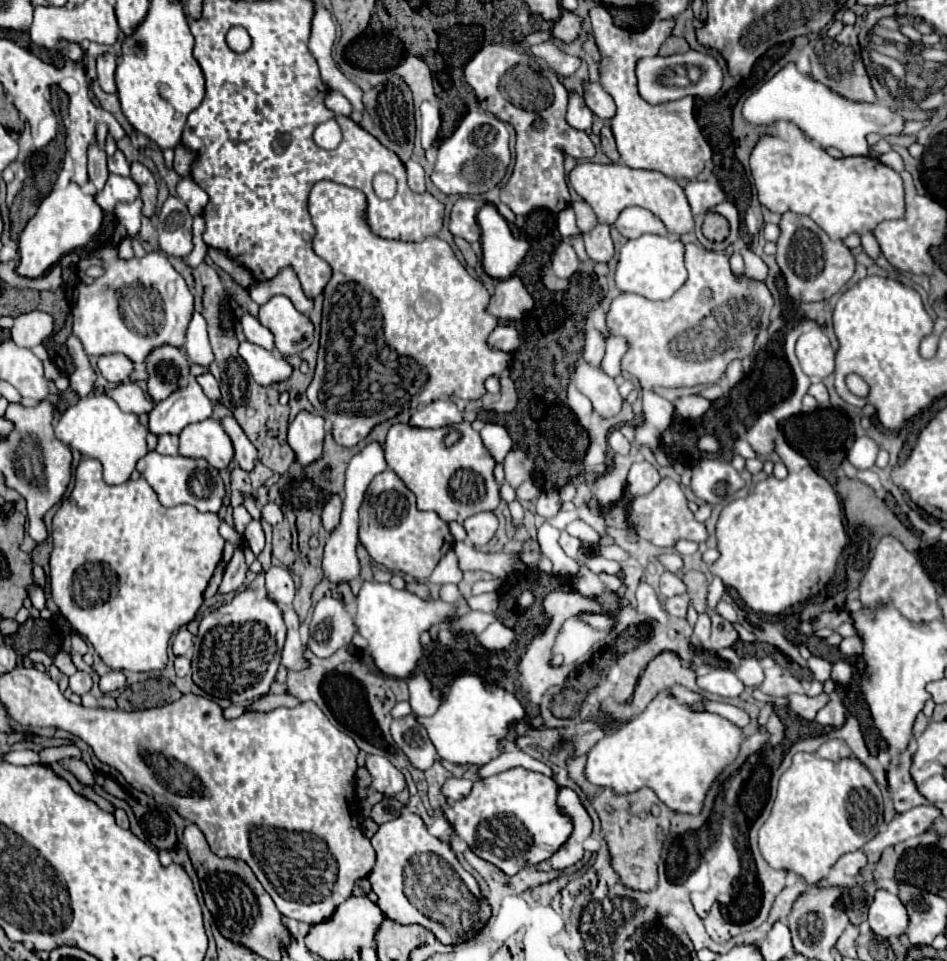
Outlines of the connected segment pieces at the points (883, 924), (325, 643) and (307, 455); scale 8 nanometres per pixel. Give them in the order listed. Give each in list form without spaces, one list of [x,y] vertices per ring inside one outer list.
[[[878,890],[868,910],[868,922],[872,932],[882,938],[900,936],[908,928],[908,914],[898,896],[888,890]]]
[[[322,598],[310,620],[310,640],[308,648],[320,656],[328,658],[338,648],[344,648],[352,642],[356,634],[356,624],[348,608],[334,598]]]
[[[300,412],[288,428],[288,444],[296,454],[296,462],[308,466],[322,458],[324,420],[316,414]]]

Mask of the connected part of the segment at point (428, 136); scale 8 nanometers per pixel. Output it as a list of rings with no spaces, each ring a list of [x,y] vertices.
[[[424,102],[422,110],[422,148],[428,150],[440,128],[440,108],[432,102]]]

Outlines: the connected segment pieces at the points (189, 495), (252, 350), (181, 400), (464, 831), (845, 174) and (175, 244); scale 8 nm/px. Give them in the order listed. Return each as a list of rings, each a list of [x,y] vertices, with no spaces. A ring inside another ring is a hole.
[[[148,452],[138,460],[136,470],[148,480],[148,484],[158,494],[158,500],[164,506],[176,504],[192,504],[200,512],[218,512],[224,500],[224,482],[216,468],[212,468],[206,460],[192,460],[184,456],[162,456],[158,452]]]
[[[242,342],[240,356],[248,364],[248,370],[252,372],[254,380],[260,386],[286,382],[292,376],[292,366],[286,362],[286,358],[278,356],[274,350],[256,346],[252,342]]]
[[[196,380],[186,390],[176,390],[170,398],[154,404],[148,412],[148,430],[156,436],[180,434],[188,424],[210,418],[214,404],[204,396]]]
[[[510,768],[484,782],[474,782],[472,792],[452,806],[456,812],[454,830],[478,858],[514,876],[524,866],[552,858],[570,838],[572,818],[560,812],[556,796],[558,786],[552,778],[526,768]]]
[[[790,124],[788,138],[770,136],[764,134],[758,138],[749,165],[751,178],[758,192],[758,200],[762,206],[766,206],[774,214],[794,212],[810,216],[830,238],[842,240],[850,234],[866,234],[874,230],[874,226],[882,220],[902,218],[906,214],[906,202],[904,202],[904,184],[896,170],[882,164],[876,158],[870,156],[848,156],[848,158],[832,158],[820,144],[810,140],[798,126]]]
[[[168,196],[156,218],[156,232],[164,254],[184,258],[192,252],[192,216],[180,198]]]

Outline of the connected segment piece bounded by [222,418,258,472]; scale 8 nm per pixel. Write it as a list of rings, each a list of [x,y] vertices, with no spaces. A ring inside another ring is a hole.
[[[224,418],[222,426],[234,444],[234,462],[238,462],[238,466],[244,472],[252,472],[258,462],[256,446],[248,440],[248,436],[244,434],[244,430],[240,428],[240,424],[234,418]]]

